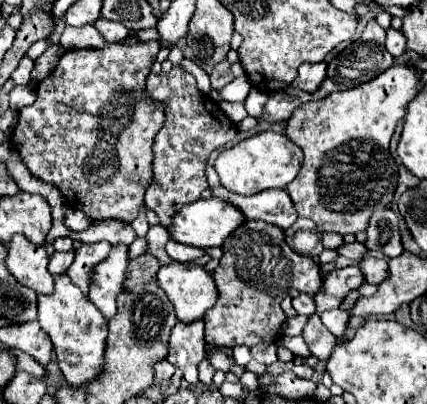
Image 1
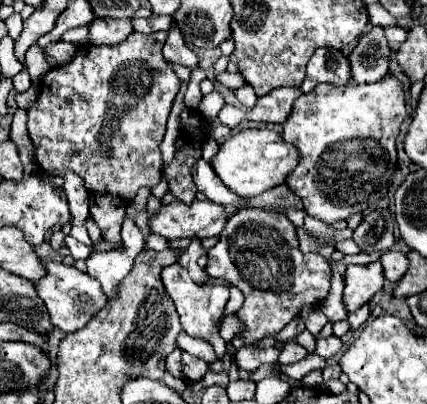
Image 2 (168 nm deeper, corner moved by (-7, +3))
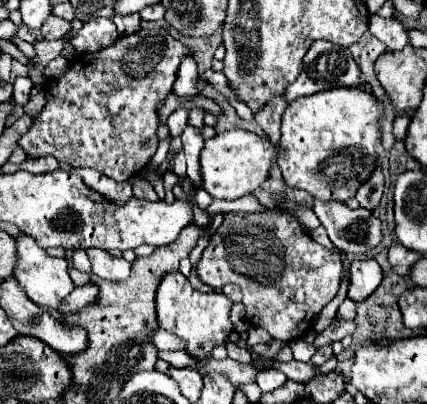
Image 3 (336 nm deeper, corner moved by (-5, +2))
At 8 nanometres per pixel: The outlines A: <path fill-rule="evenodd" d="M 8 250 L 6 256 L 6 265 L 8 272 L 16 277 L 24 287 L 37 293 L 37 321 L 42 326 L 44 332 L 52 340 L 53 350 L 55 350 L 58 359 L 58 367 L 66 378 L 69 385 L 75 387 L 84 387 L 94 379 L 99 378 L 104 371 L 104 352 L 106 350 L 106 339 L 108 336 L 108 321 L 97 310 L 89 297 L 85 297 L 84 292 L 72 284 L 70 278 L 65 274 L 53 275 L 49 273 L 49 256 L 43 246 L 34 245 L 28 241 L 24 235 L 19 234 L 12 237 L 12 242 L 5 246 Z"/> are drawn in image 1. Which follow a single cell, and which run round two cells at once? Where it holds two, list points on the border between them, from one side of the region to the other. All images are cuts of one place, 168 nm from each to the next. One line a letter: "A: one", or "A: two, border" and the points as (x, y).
A: two, border (53, 275), (52, 292), (50, 294), (37, 294)

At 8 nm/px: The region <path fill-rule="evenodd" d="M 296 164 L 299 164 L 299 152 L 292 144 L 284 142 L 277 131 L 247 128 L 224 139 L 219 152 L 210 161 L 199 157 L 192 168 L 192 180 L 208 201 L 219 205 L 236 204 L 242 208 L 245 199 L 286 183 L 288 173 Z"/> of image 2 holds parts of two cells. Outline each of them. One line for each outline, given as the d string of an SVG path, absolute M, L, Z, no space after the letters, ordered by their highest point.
M247 128L224 139L210 164L219 176L220 183L223 183L232 195L245 200L286 183L288 173L299 164L299 152L296 152L292 144L284 142L277 131Z
M199 157L196 160L195 167L192 168L192 180L199 192L203 192L208 201L216 202L219 205L236 204L240 208L244 205L244 198L232 195L223 183L220 183L219 176L211 167L210 161Z

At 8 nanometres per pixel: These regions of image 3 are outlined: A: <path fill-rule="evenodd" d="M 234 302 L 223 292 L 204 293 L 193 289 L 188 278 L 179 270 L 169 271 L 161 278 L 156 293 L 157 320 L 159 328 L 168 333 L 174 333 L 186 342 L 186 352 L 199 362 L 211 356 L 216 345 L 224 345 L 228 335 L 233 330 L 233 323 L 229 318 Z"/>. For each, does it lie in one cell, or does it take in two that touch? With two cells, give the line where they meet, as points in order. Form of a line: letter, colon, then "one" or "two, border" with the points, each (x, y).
A: one

